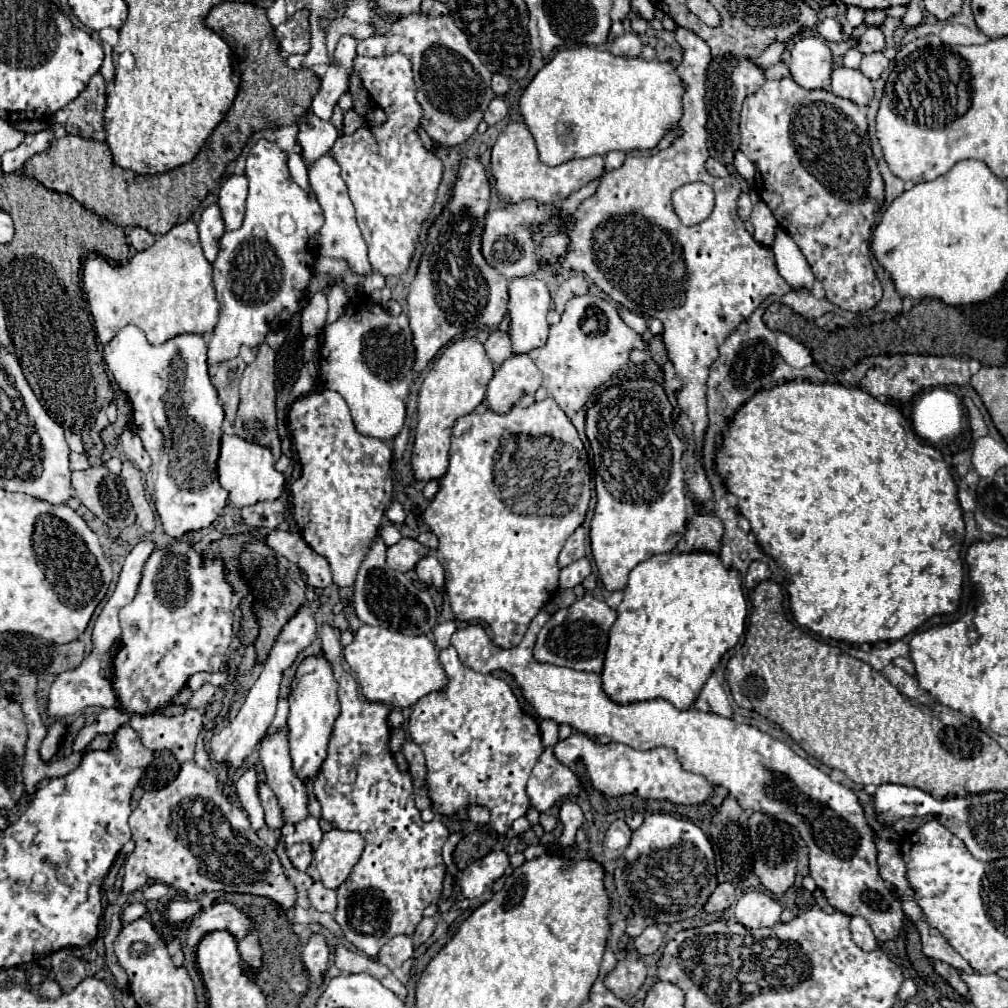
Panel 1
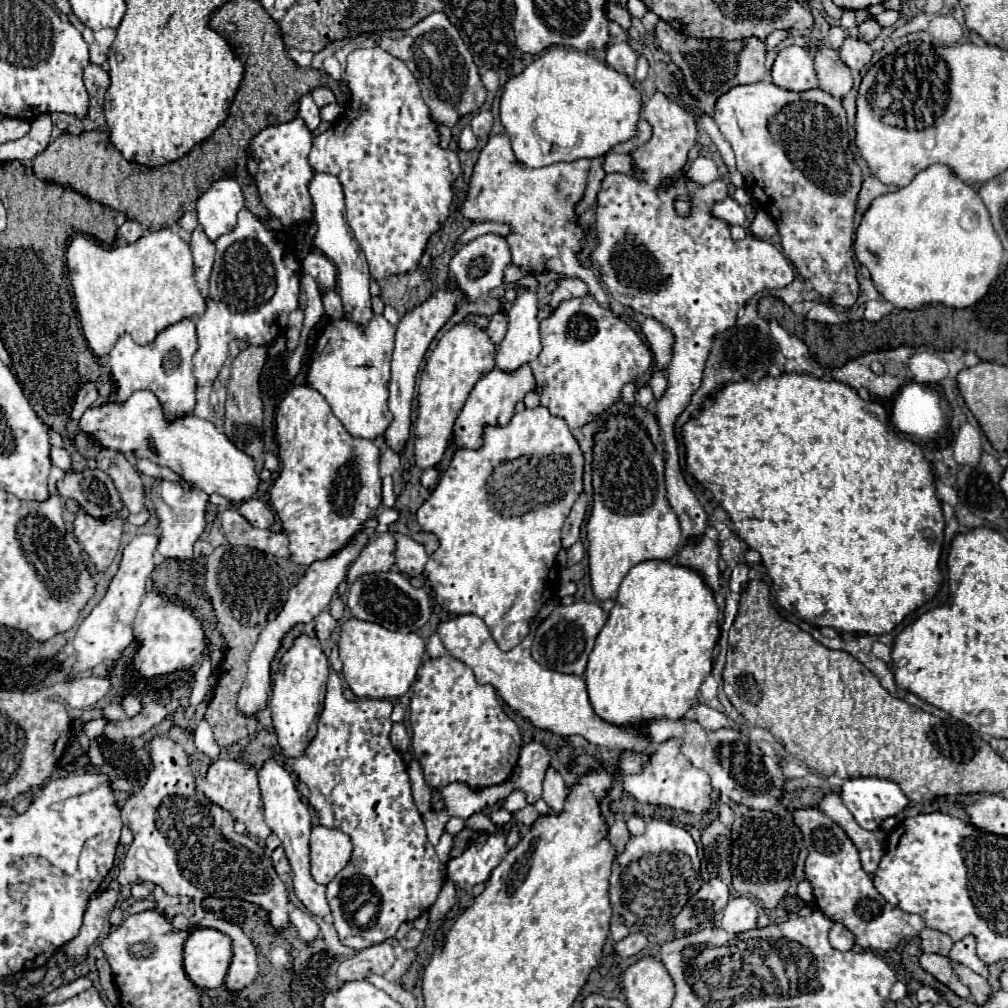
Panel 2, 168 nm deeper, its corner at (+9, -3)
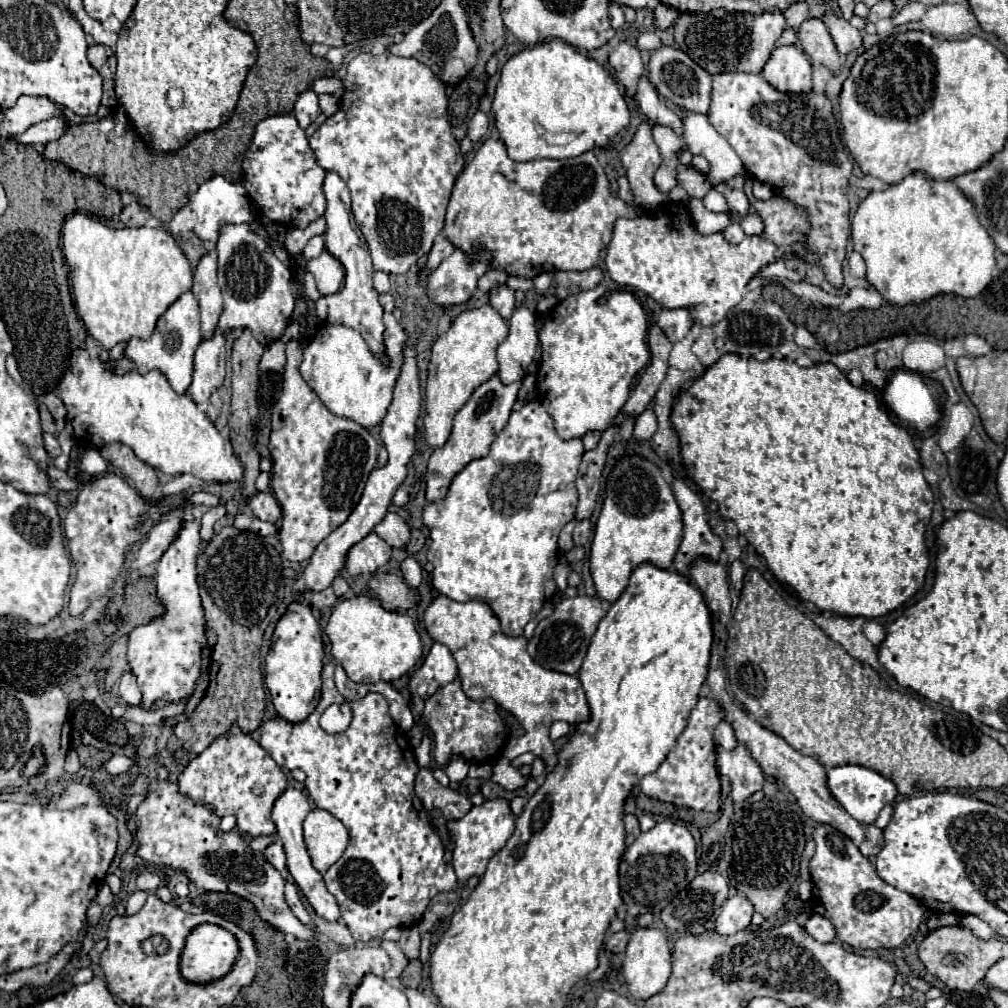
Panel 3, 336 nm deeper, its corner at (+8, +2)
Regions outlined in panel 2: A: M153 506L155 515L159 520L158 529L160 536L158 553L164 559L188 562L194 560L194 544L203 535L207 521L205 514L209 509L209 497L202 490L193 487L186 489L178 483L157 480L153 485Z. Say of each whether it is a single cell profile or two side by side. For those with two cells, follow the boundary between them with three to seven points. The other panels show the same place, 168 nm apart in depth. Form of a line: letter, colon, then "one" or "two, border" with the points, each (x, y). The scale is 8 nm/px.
A: one

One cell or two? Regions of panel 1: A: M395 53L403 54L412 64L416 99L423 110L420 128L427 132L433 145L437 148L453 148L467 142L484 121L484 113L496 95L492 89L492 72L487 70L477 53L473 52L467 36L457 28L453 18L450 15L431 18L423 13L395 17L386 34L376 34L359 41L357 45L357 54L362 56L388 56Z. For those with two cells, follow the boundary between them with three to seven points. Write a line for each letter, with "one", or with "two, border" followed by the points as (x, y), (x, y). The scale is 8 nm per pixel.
A: one

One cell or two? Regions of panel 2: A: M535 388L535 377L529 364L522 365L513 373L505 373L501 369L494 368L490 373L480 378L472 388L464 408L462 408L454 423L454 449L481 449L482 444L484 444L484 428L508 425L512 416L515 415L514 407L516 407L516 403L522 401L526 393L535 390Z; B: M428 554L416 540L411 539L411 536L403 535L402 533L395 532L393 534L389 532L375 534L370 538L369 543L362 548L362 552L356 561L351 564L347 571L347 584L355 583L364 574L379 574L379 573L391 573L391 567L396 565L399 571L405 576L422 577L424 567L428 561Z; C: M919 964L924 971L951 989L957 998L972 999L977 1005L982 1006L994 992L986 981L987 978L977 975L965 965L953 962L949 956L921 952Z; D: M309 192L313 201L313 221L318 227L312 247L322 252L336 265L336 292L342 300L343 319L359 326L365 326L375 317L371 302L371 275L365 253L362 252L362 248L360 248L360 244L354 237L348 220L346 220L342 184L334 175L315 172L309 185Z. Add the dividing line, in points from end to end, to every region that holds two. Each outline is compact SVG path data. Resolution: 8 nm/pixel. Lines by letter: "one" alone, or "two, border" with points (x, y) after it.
A: one
B: two, border (392, 534), (394, 549), (395, 564)
C: two, border (952, 961), (953, 969), (959, 979), (969, 989), (971, 998)
D: one

